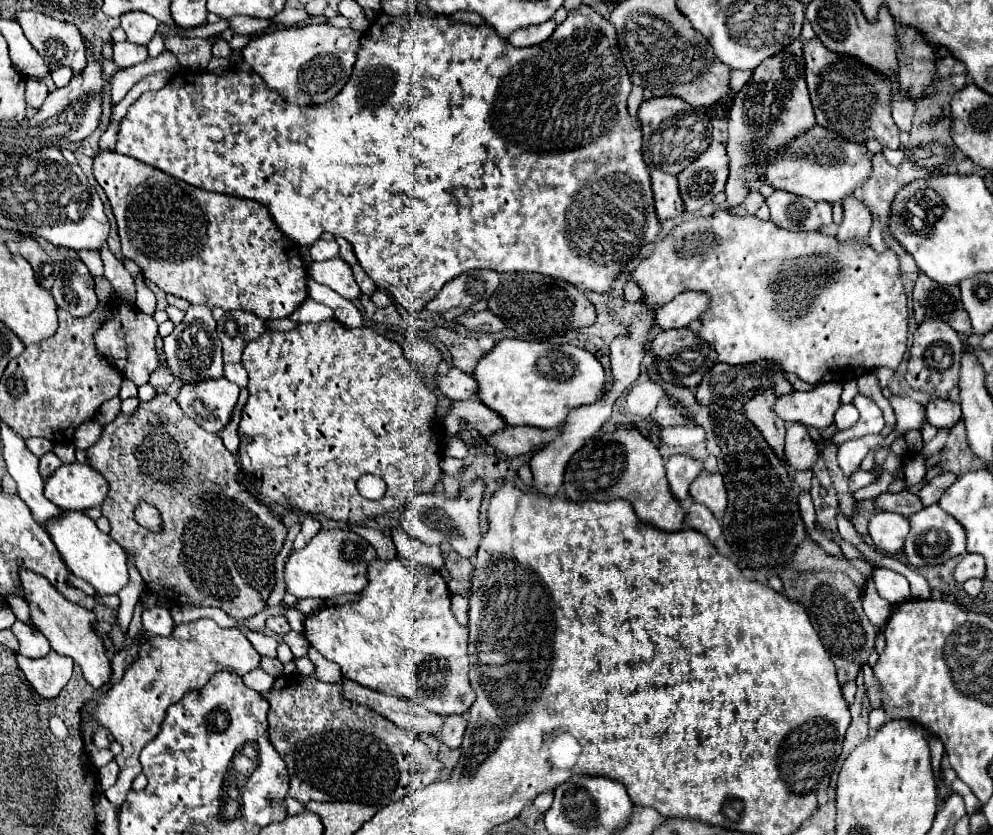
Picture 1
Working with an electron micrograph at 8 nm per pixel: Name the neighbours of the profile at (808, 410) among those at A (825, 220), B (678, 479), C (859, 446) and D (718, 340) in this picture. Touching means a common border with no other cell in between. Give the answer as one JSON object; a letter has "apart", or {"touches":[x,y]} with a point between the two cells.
{"A":"apart","B":"apart","C":"apart","D":{"touches":[829,381]}}

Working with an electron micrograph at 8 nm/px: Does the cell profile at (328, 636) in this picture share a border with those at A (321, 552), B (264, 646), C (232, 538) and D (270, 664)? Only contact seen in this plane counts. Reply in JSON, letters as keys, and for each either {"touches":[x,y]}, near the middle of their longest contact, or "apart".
{"A":{"touches":[367,576]},"B":"apart","C":"apart","D":"apart"}

